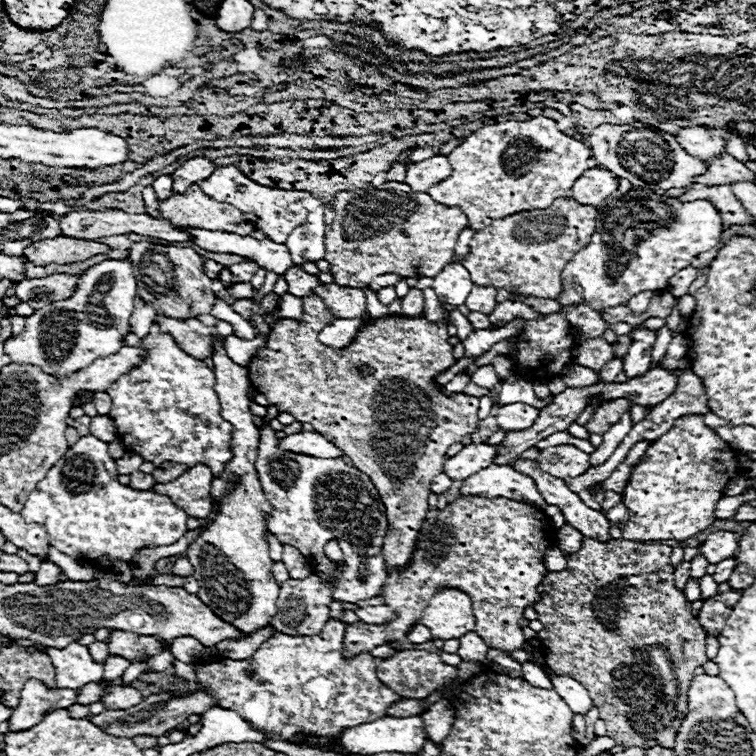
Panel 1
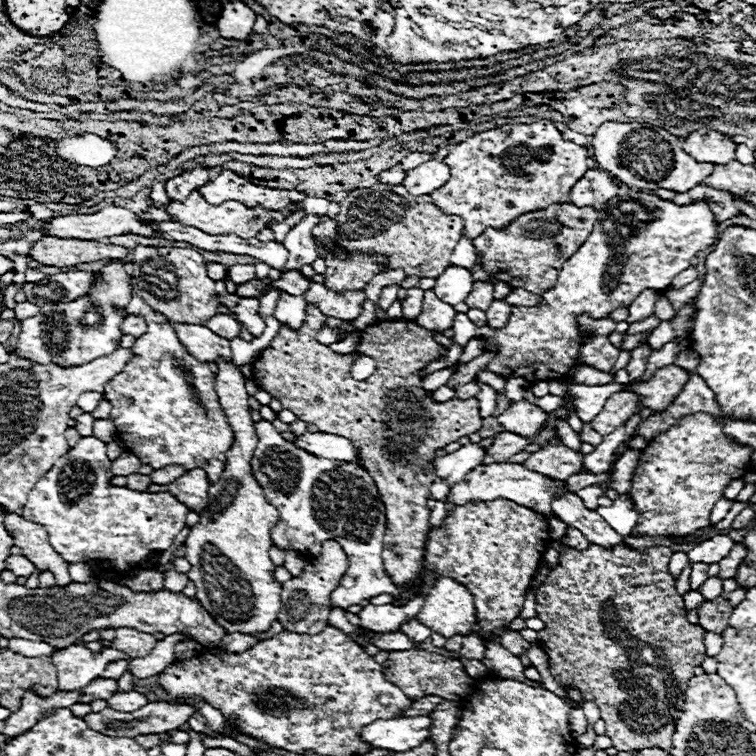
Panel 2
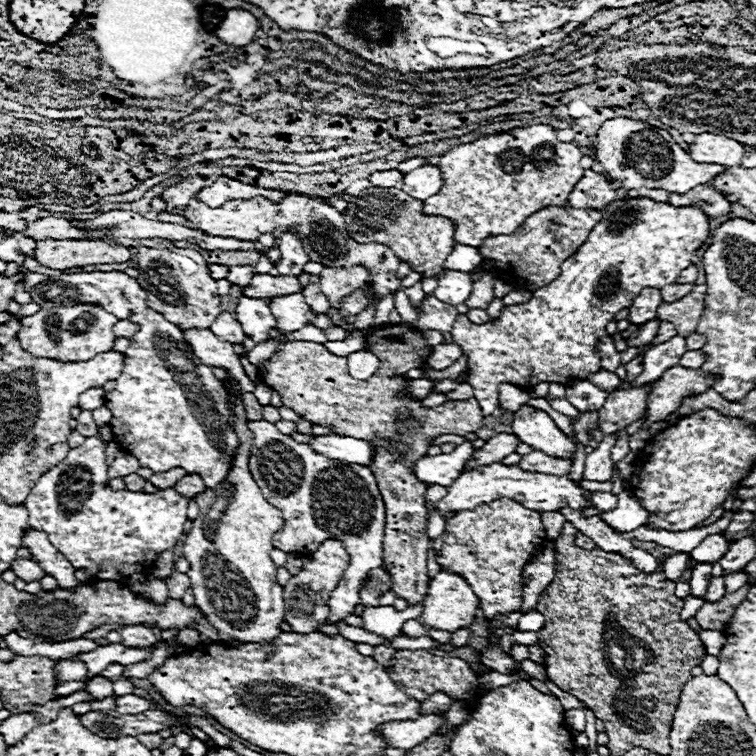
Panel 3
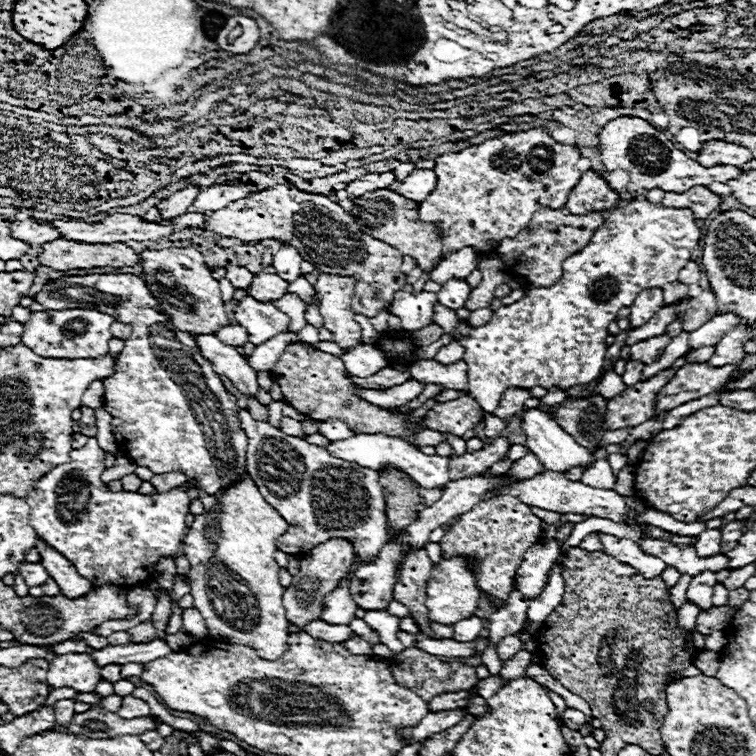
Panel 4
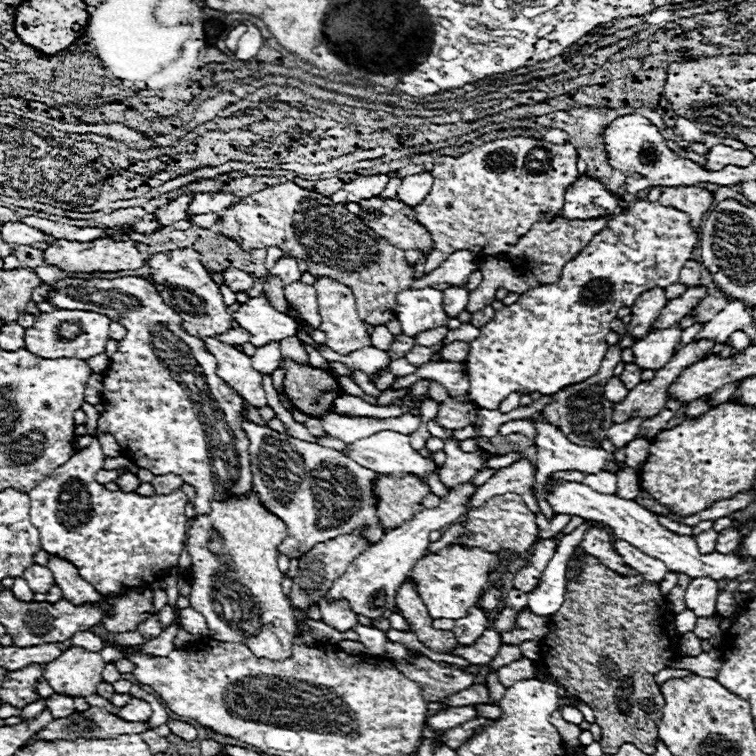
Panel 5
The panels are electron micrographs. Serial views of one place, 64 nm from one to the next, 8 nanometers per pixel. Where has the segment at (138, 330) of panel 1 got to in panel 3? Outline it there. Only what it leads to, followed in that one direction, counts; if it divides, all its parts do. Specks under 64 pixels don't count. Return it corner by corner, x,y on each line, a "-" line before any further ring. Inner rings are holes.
120,320
120,322
114,326
114,330
116,330
116,334
118,334
118,336
132,338
132,336
140,330
140,326
138,326
138,324
134,324
132,320

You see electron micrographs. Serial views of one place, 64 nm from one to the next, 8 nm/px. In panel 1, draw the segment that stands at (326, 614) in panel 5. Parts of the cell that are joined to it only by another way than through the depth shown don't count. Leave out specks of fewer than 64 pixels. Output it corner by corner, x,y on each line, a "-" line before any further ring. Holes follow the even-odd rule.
268,436
266,440
260,440
254,466
262,492
274,508
272,514
266,516
268,530
272,530
280,542
298,548
326,580
330,580
336,572
336,562
330,562
324,556
324,546
328,540
338,540
344,552
344,566
336,576
336,590
332,590
332,598
354,604
358,600
378,596
388,574
382,556
388,520
386,508
370,478
344,458
316,458
272,450
272,440
268,440

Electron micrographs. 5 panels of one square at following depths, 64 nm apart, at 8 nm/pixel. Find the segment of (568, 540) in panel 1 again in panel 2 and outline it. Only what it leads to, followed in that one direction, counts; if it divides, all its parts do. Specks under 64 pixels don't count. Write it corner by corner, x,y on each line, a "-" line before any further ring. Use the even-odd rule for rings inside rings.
566,528
566,534
560,538
560,542
562,544
566,544
566,546
570,546
570,548
576,548
576,550
584,550
584,548
588,548
588,540
580,534
580,532
576,532
574,528

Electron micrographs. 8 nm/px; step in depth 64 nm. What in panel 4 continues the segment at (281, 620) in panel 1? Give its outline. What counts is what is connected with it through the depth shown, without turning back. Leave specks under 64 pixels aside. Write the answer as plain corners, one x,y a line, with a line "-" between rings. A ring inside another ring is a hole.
342,538
322,542
312,552
308,552
300,560
300,572
292,578
292,584
284,592
284,608
288,610
290,624
304,628
308,622
320,620
322,610
324,610
322,598
336,588
336,584
344,578
344,574
348,572
352,562
354,562
354,550
352,550
350,542
342,540

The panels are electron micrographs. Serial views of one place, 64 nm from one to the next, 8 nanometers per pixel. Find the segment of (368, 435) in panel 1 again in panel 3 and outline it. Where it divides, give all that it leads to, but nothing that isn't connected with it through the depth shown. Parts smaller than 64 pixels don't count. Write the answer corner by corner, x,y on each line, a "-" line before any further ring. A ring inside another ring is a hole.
388,324
374,328
366,340
364,348
372,354
378,356
380,366
374,376
368,380
354,380
348,374
348,360
344,356
334,356
328,352
322,344
316,342
304,342
304,340
286,340
280,344
278,352
260,366
260,380
276,390
282,396
282,402
286,408
294,410
300,414
304,420
312,424
320,424
326,428
332,428
336,434
352,436
352,438
362,438
374,444
374,456
372,464
368,468
376,476
380,496
386,504
386,534
384,534
384,566
390,574
392,590
404,598
408,604
422,602
428,590
428,576
426,576
426,552
430,548
430,538
426,532
428,526
428,508
426,508
426,482
420,482
416,472
414,472
414,462
422,456
426,456
428,448
432,446
432,440
442,434
458,434
466,436
468,432
476,432
482,428
482,410
476,402
476,398
470,400
448,400
442,406
428,408
422,404
418,398
408,398
408,396
398,396
398,392
408,384
408,378
402,378
400,374
406,374
412,368
420,368
434,352
434,346
430,346
422,334
416,328
402,326
402,324

